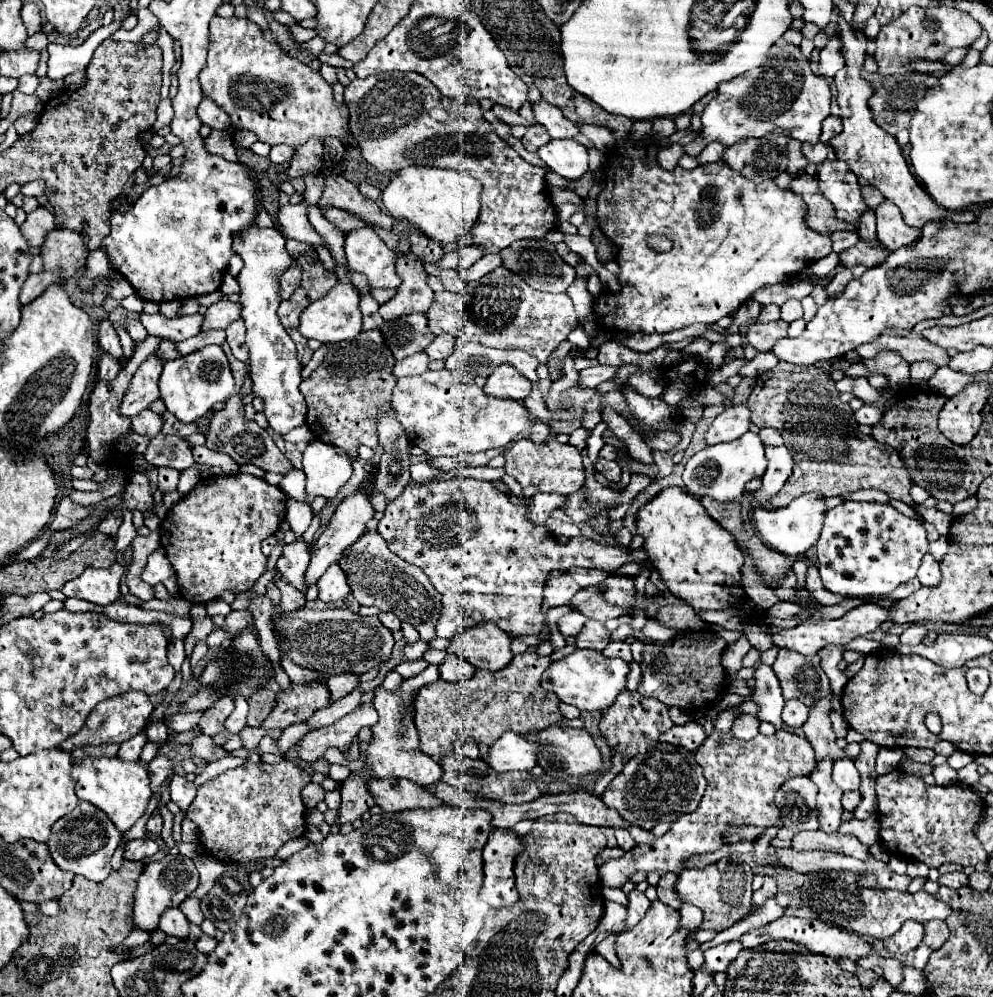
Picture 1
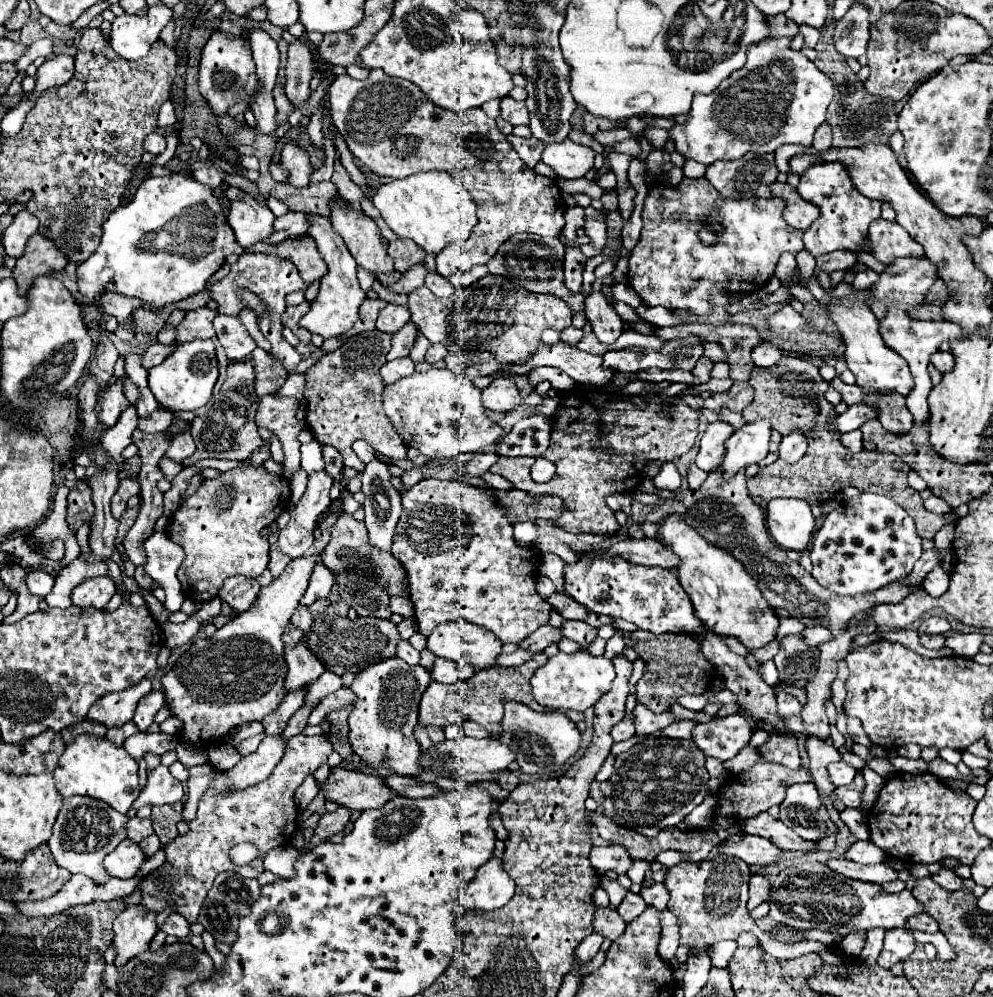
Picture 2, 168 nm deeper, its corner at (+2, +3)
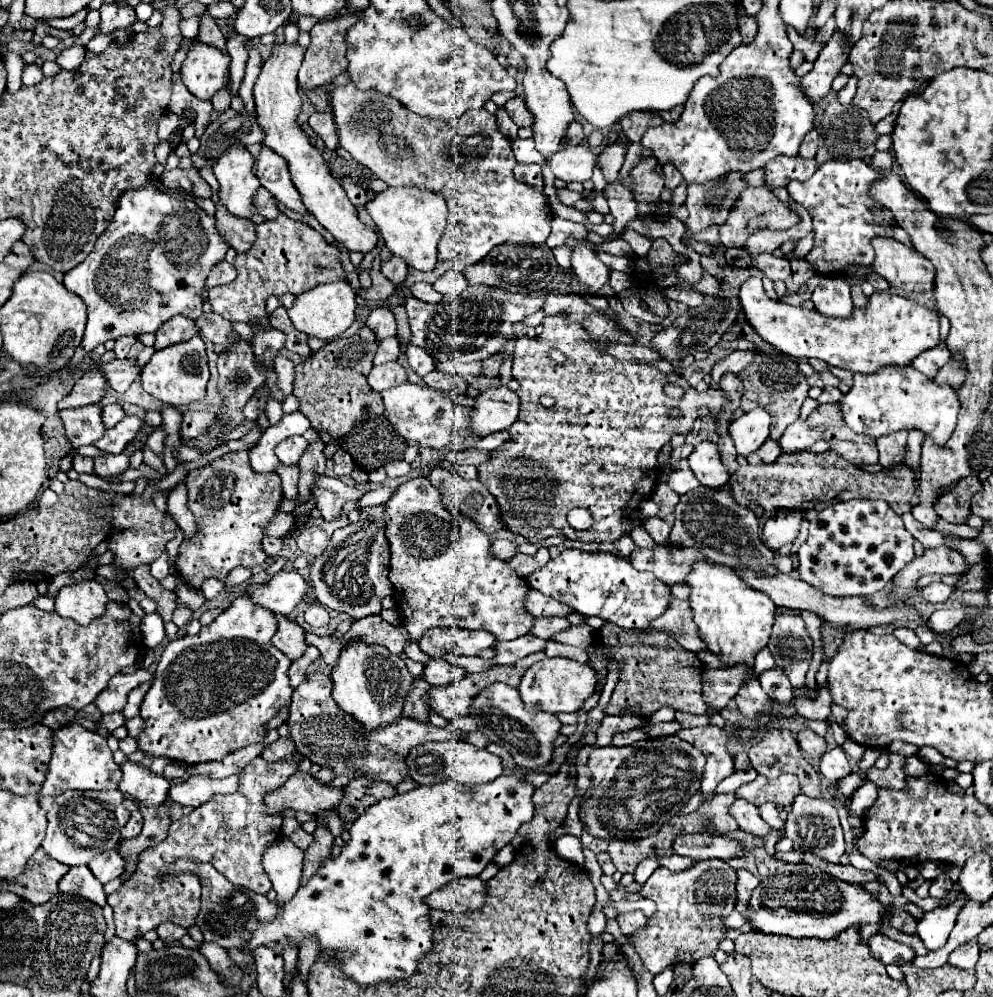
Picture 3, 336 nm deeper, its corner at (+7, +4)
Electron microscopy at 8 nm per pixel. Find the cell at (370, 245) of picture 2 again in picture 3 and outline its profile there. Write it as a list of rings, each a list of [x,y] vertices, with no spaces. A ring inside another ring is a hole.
[[[282,43],[282,45],[274,45],[270,59],[262,65],[262,73],[254,85],[254,101],[258,109],[258,125],[266,131],[264,145],[280,153],[280,157],[288,161],[292,183],[300,191],[306,209],[318,219],[318,223],[324,225],[334,235],[334,239],[340,241],[348,251],[366,255],[374,251],[378,245],[376,231],[360,221],[358,211],[350,203],[342,185],[338,183],[338,179],[330,175],[330,169],[324,157],[318,153],[316,147],[310,145],[308,137],[296,123],[296,117],[302,105],[302,97],[298,93],[298,81],[296,81],[302,57],[304,57],[304,51],[298,47],[298,43],[294,45]]]

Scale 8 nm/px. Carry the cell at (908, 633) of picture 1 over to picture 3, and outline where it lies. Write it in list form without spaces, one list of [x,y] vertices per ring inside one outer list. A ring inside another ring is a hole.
[[[938,609],[926,619],[926,627],[936,633],[948,633],[952,631],[964,617],[964,611],[960,609]]]

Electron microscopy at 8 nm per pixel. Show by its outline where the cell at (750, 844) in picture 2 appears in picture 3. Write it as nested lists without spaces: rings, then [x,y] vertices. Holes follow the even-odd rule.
[[[680,835],[674,841],[674,851],[678,855],[684,857],[692,857],[692,861],[704,861],[704,859],[736,859],[736,857],[744,857],[746,849],[738,839],[726,837],[726,835],[718,835],[718,837],[710,837],[710,835]]]

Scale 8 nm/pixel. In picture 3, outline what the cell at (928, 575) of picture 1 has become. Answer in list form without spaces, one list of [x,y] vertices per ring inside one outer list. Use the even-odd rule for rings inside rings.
[[[930,583],[920,593],[930,603],[944,603],[944,601],[948,601],[948,597],[952,593],[952,587],[946,585],[946,583]]]

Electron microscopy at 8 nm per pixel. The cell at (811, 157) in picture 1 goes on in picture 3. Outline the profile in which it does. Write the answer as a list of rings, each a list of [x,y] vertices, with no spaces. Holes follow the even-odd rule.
[[[800,155],[796,157],[776,157],[766,167],[766,185],[770,187],[786,187],[788,181],[806,181],[814,175],[818,169],[816,159],[804,159]]]

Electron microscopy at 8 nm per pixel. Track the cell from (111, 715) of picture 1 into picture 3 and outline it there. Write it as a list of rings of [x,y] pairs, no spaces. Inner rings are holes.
[[[138,669],[134,673],[118,673],[108,681],[108,687],[104,689],[104,693],[100,693],[100,697],[96,697],[94,705],[102,711],[102,715],[112,711],[122,711],[124,701],[128,701],[128,693],[136,689],[140,683],[150,679],[152,673],[148,673],[146,669]]]

